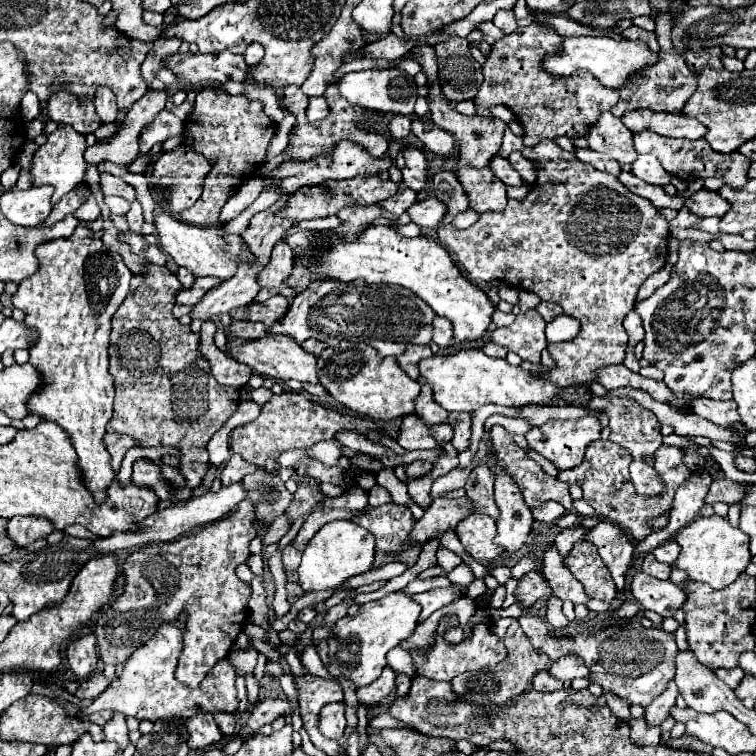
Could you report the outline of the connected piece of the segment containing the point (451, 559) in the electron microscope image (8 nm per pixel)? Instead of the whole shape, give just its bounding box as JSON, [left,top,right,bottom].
[436,548,462,572]

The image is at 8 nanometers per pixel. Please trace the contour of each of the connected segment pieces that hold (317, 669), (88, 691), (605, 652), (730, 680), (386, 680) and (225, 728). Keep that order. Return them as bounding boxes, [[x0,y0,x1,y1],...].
[[297,645,337,681],[76,673,110,699],[520,611,678,705],[714,667,744,689],[356,667,396,705],[214,713,234,735]]

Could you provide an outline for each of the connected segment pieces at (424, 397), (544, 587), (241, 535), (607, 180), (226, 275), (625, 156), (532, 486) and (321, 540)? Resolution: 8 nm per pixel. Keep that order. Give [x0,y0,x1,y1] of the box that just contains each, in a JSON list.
[[416,383,448,425],[514,571,552,609],[94,501,258,687],[438,139,668,387],[154,205,252,281],[586,111,636,165],[492,427,572,511],[298,521,374,593]]

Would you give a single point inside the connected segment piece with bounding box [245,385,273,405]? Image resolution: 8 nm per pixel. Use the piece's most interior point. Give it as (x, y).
(261, 395)

